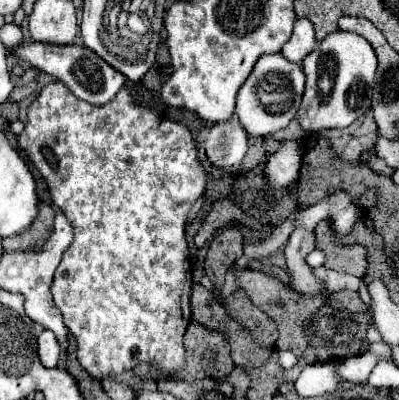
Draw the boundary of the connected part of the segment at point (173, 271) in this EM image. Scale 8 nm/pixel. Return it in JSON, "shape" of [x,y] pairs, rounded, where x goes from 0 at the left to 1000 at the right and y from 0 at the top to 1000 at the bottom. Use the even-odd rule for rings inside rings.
{"shape":[[[133,205],[118,210],[98,240],[78,255],[73,275],[68,275],[68,310],[63,325],[48,335],[48,365],[68,380],[73,400],[98,420],[98,430],[108,435],[108,445],[123,460],[133,505],[143,515],[153,515],[153,525],[163,530],[163,540],[173,545],[173,555],[183,560],[188,575],[188,595],[183,610],[158,630],[158,645],[138,675],[133,690],[133,710],[128,710],[128,735],[133,735],[133,755],[138,765],[153,775],[163,810],[173,815],[178,835],[188,840],[193,855],[193,900],[203,910],[203,920],[253,950],[268,940],[298,940],[318,925],[328,925],[343,910],[373,910],[383,920],[393,920],[398,930],[409,930],[414,940],[439,940],[449,925],[464,920],[464,865],[459,865],[459,835],[479,805],[479,643],[476,620],[469,600],[464,600],[464,550],[469,550],[469,530],[479,525],[479,515],[489,510],[489,500],[511,483],[519,433],[494,395],[494,375],[479,345],[479,330],[444,305],[419,300],[406,283],[383,280],[381,273],[348,265],[333,255],[328,235],[318,220],[308,220],[293,245],[263,265],[228,265],[208,250],[198,250],[193,240],[183,240],[183,230],[158,210],[158,205]],[[113,370],[123,370],[138,385],[143,410],[128,420],[123,400],[113,395]]]}

